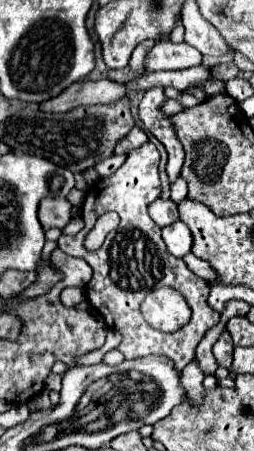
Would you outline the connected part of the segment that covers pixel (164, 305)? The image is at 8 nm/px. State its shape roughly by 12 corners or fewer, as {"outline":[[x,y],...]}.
{"outline":[[173,288],[149,292],[141,312],[151,326],[175,332],[191,318]]}

